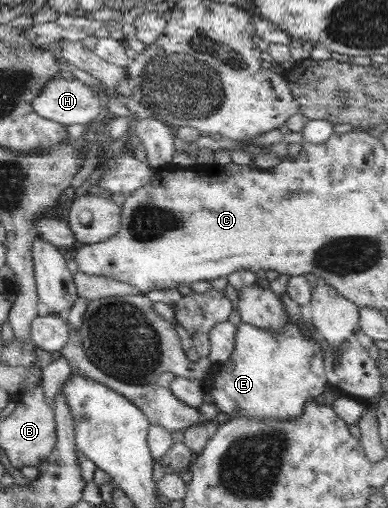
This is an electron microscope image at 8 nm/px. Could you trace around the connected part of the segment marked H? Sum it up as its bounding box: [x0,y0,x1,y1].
[33,76,105,124]

